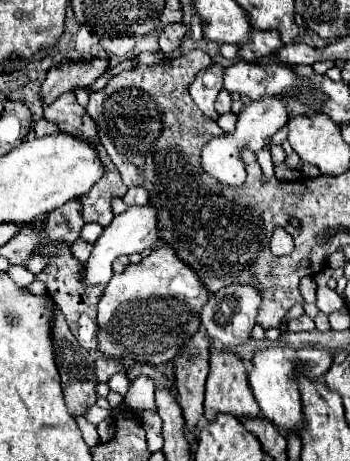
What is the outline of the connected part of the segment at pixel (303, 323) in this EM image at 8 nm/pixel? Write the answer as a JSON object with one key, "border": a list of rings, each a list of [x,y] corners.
{"border":[[[303,313],[299,319],[287,321],[287,329],[289,331],[311,331],[311,329],[315,329],[315,323],[307,313]]]}

